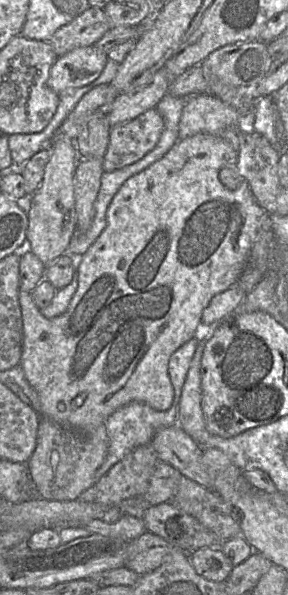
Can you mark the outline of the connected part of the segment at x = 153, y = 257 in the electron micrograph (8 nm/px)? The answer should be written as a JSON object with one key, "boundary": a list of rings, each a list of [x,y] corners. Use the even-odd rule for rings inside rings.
{"boundary":[[[199,133],[178,140],[160,160],[127,179],[114,195],[107,209],[106,227],[78,260],[78,287],[64,313],[50,319],[44,317],[33,302],[31,293],[20,289],[19,304],[23,322],[20,365],[27,381],[39,396],[40,417],[50,418],[82,433],[89,433],[106,423],[108,417],[116,410],[131,402],[144,403],[157,411],[166,411],[171,407],[174,388],[168,372],[170,356],[183,344],[193,339],[201,323],[203,310],[215,295],[236,283],[243,272],[258,231],[264,226],[270,226],[271,214],[259,205],[248,181],[239,173],[237,164],[237,148],[219,136]],[[224,169],[230,169],[234,173],[234,180],[237,181],[235,187],[229,187],[222,181],[221,172]]]}

